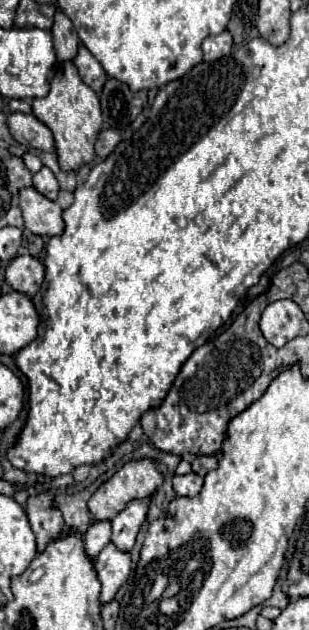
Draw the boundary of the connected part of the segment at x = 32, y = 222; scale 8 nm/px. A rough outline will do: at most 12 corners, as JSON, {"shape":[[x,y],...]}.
{"shape":[[35,187],[19,191],[27,231],[53,237],[63,231],[61,207]]}

